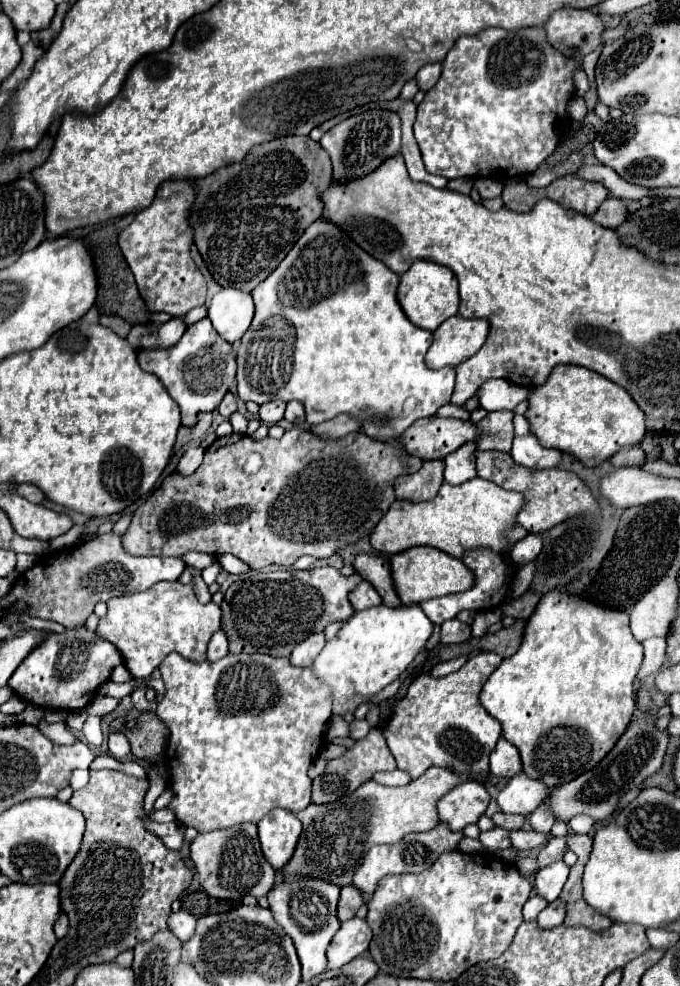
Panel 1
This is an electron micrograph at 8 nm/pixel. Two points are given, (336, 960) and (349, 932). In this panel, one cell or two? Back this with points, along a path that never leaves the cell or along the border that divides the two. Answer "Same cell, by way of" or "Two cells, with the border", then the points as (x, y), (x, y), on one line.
Same cell, by way of (345, 945)

